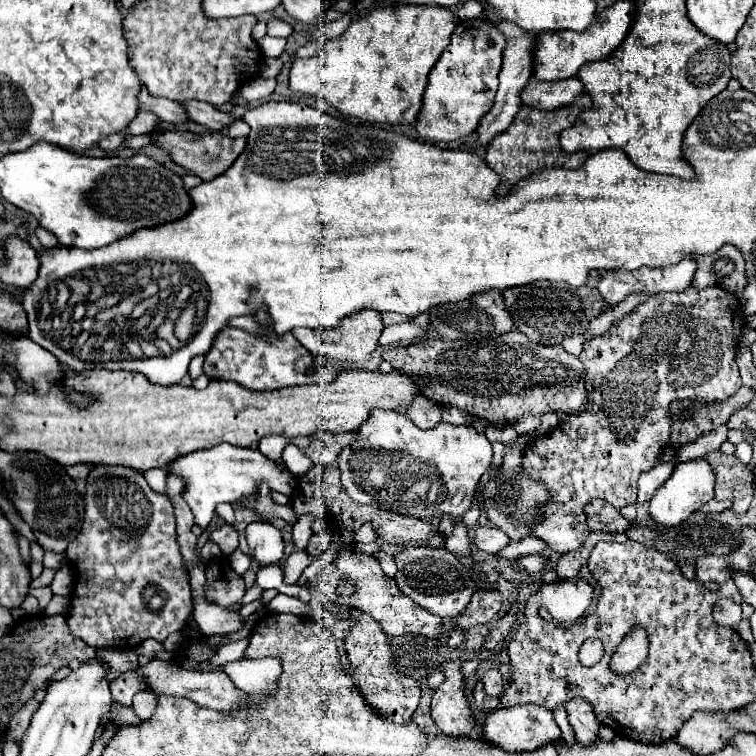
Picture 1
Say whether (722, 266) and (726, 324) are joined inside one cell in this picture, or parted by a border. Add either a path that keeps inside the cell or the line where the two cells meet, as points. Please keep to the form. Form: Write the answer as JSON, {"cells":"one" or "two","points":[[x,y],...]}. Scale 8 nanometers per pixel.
{"cells":"two","points":[[691,286],[695,287],[695,290],[718,286],[740,299]]}

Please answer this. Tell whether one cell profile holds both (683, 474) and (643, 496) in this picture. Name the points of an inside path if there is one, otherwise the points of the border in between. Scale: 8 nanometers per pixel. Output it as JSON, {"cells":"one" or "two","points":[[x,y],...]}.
{"cells":"two","points":[[649,503],[652,500],[654,493],[670,478],[670,475],[672,475],[675,463]]}

